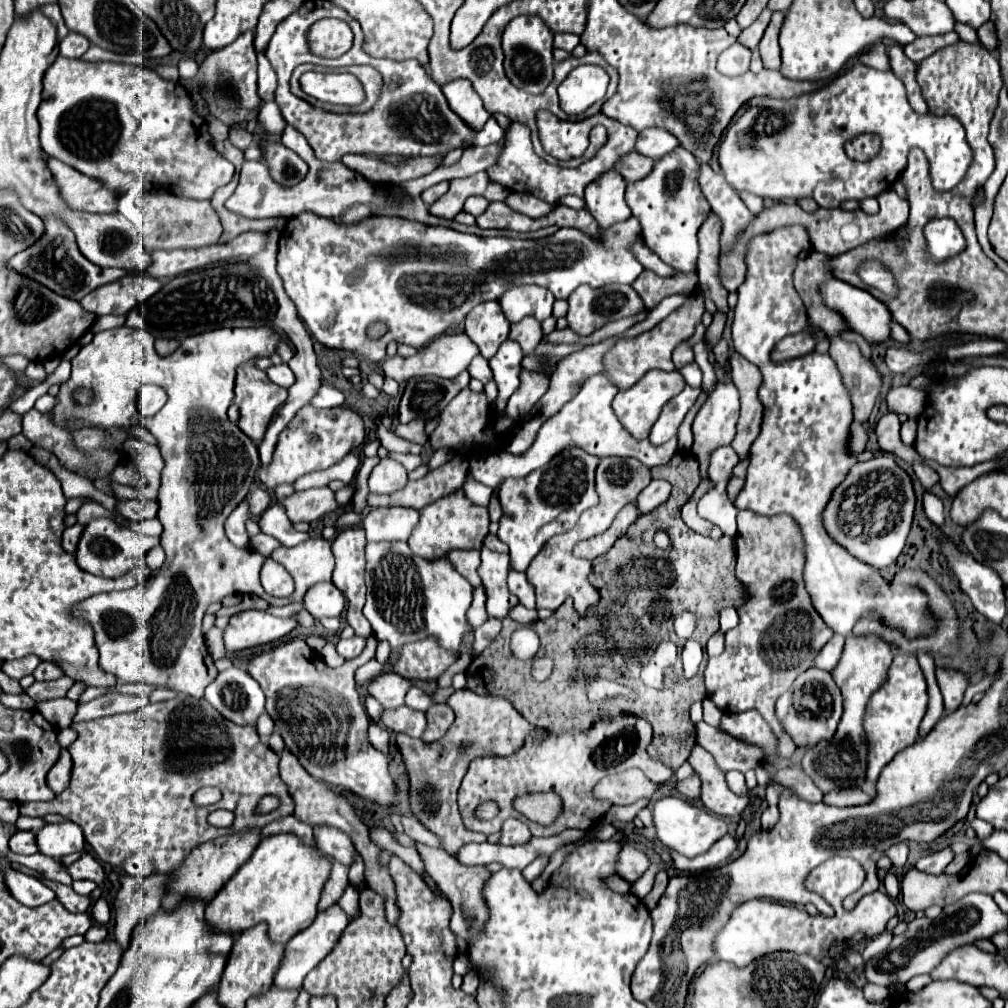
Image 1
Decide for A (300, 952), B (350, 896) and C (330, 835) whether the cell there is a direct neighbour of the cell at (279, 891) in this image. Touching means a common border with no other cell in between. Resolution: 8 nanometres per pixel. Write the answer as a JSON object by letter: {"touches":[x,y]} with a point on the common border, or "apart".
{"A":{"touches":[303,929]},"B":"apart","C":{"touches":[323,851]}}

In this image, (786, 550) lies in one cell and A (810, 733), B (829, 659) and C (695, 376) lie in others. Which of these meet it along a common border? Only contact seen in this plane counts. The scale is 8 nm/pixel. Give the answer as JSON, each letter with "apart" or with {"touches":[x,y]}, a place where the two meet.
{"A":{"touches":[777,715]},"B":{"touches":[821,649]},"C":"apart"}

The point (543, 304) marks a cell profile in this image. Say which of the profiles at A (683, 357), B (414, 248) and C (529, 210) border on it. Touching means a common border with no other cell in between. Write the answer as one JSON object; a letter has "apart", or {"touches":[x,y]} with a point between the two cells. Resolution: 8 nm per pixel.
{"A":"apart","B":{"touches":[529,284]},"C":"apart"}

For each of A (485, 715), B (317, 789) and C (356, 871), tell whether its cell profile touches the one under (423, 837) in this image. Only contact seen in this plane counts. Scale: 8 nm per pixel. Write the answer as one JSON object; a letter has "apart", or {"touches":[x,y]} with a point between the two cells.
{"A":{"touches":[430,831]},"B":"apart","C":"apart"}

